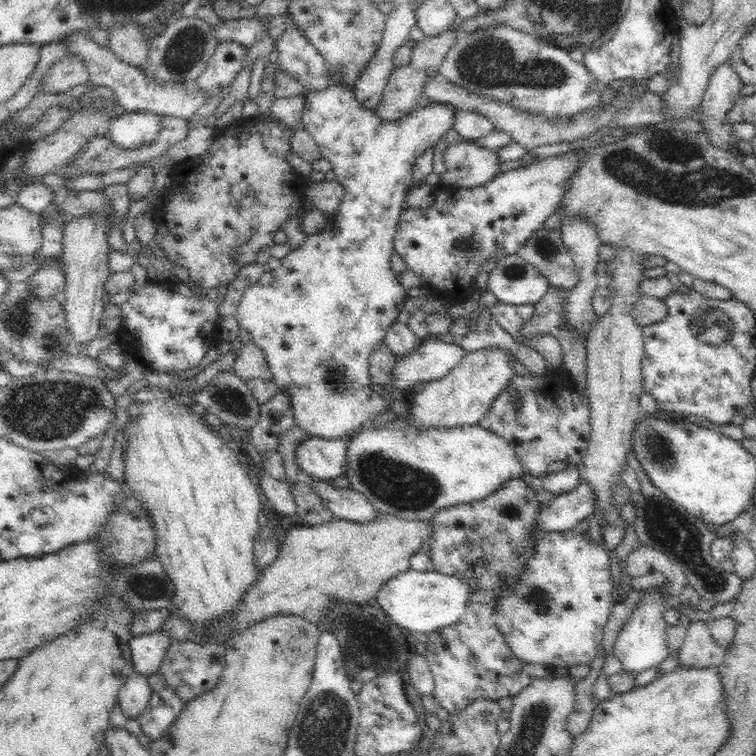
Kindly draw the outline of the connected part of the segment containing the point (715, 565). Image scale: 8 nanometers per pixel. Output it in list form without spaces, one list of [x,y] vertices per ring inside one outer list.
[[[631,450],[626,455],[628,455],[628,466],[637,470],[642,488],[641,493],[634,496],[637,509],[635,530],[639,544],[646,544],[668,554],[670,560],[684,571],[688,582],[692,583],[702,599],[712,604],[734,600],[742,588],[744,579],[736,572],[725,572],[721,563],[710,556],[711,544],[715,539],[714,533],[707,529],[706,523],[660,493],[660,490],[648,481],[644,470],[641,469],[641,464]]]

